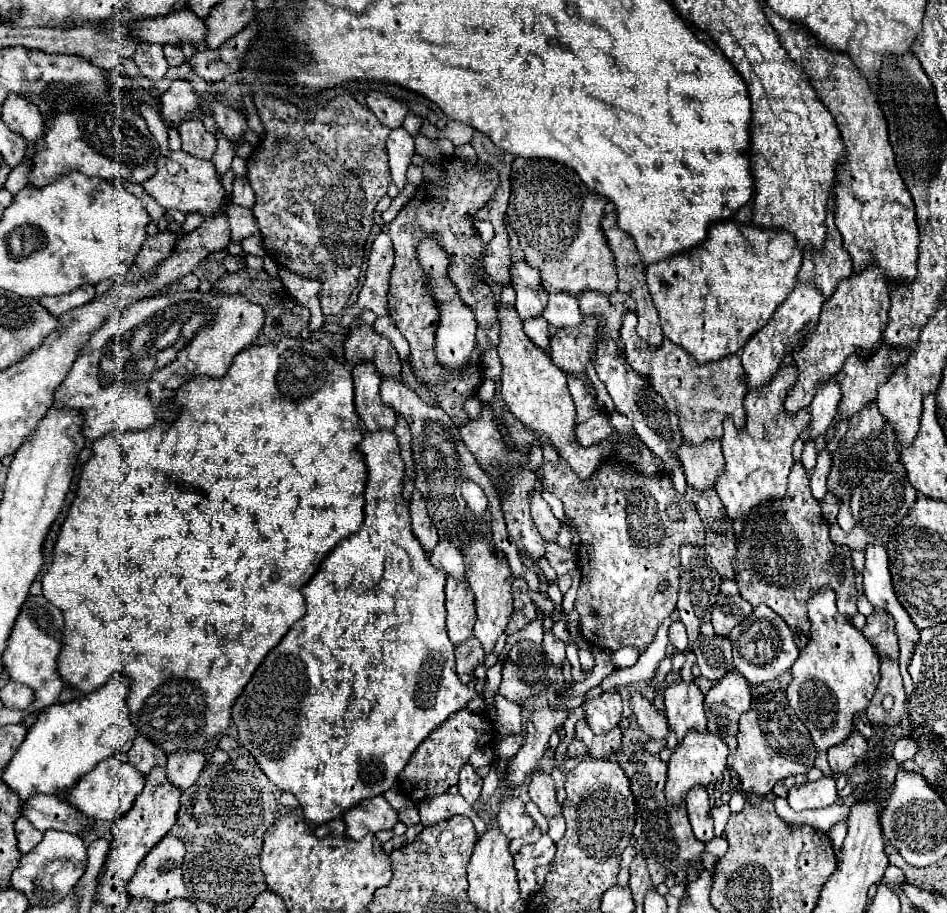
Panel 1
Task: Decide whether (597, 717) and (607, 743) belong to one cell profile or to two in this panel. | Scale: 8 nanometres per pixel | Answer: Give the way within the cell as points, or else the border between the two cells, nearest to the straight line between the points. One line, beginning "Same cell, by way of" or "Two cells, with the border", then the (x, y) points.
Two cells, with the border (585, 719), (588, 721), (589, 727), (599, 735), (607, 734), (612, 728), (618, 726)

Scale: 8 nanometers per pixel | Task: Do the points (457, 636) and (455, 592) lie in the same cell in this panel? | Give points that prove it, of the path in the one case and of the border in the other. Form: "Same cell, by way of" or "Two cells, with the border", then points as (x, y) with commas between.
Same cell, by way of (456, 614)

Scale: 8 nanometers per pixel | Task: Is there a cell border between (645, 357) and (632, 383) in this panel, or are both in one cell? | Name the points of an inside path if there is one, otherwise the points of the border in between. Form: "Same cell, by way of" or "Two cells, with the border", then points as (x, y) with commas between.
Two cells, with the border (622, 352), (625, 353), (629, 365), (640, 376), (643, 376), (644, 380), (647, 380), (648, 384), (663, 397), (668, 410), (676, 413), (683, 441)

